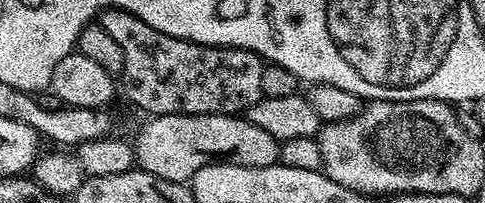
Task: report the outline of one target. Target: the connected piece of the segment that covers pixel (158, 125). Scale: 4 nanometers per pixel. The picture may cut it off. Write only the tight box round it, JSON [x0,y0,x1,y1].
[134,115,280,183]

